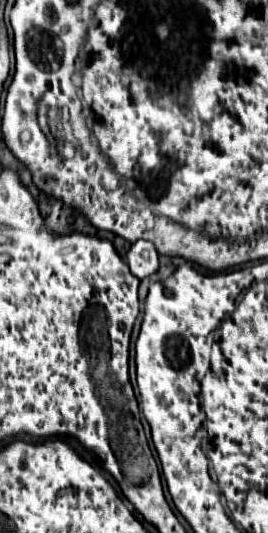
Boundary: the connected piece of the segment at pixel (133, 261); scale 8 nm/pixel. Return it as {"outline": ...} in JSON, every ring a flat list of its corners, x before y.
{"outline":[[137,240,135,244,131,244,129,252,127,252,127,264,131,268,131,272,143,280,151,274,157,272,159,268,159,260,157,260,157,250,153,248,151,242,147,240]]}

